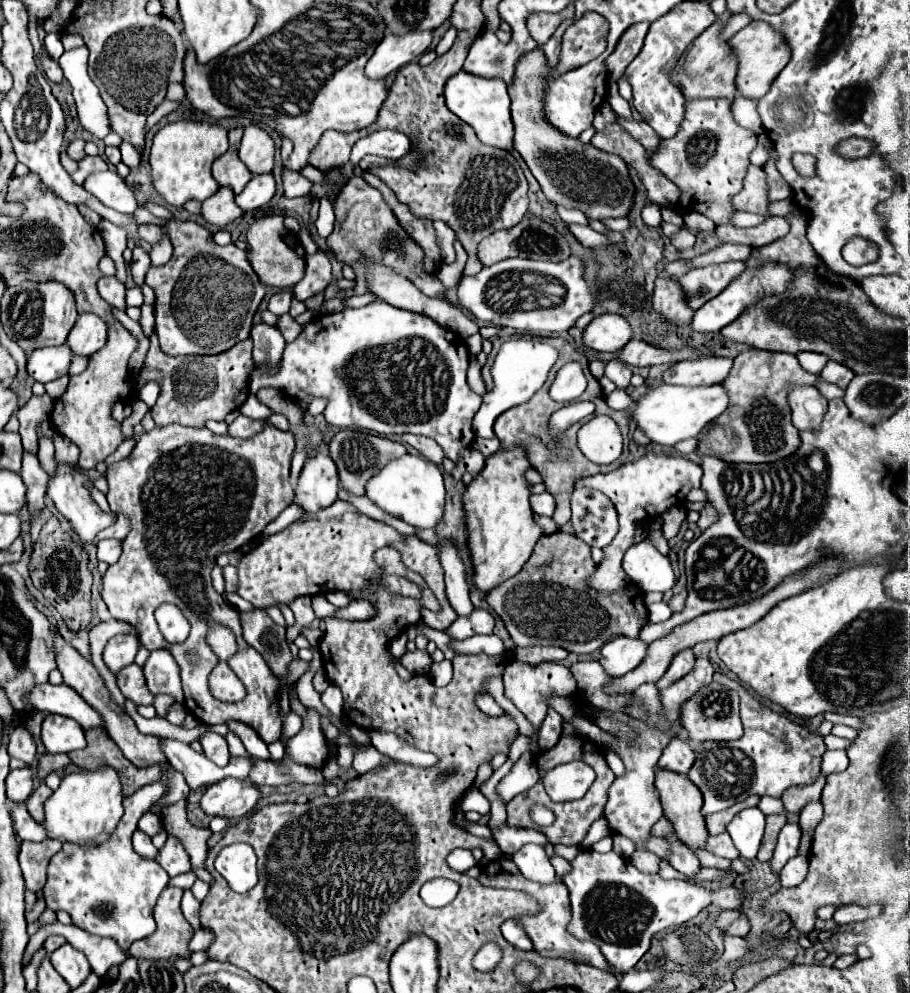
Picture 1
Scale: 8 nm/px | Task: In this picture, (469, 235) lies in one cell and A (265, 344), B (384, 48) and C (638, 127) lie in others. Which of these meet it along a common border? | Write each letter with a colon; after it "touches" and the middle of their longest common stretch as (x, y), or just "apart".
A: apart
B: touches (406, 64)
C: apart

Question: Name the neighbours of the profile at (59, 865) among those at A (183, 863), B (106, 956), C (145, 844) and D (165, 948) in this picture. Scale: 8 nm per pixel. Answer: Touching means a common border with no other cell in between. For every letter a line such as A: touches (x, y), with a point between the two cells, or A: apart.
A: touches (162, 867)
B: touches (101, 936)
C: touches (136, 850)
D: touches (153, 918)

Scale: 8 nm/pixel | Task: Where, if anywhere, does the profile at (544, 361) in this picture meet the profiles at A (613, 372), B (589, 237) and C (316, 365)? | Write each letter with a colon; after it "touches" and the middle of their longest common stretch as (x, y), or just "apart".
A: apart
B: apart
C: touches (474, 416)

